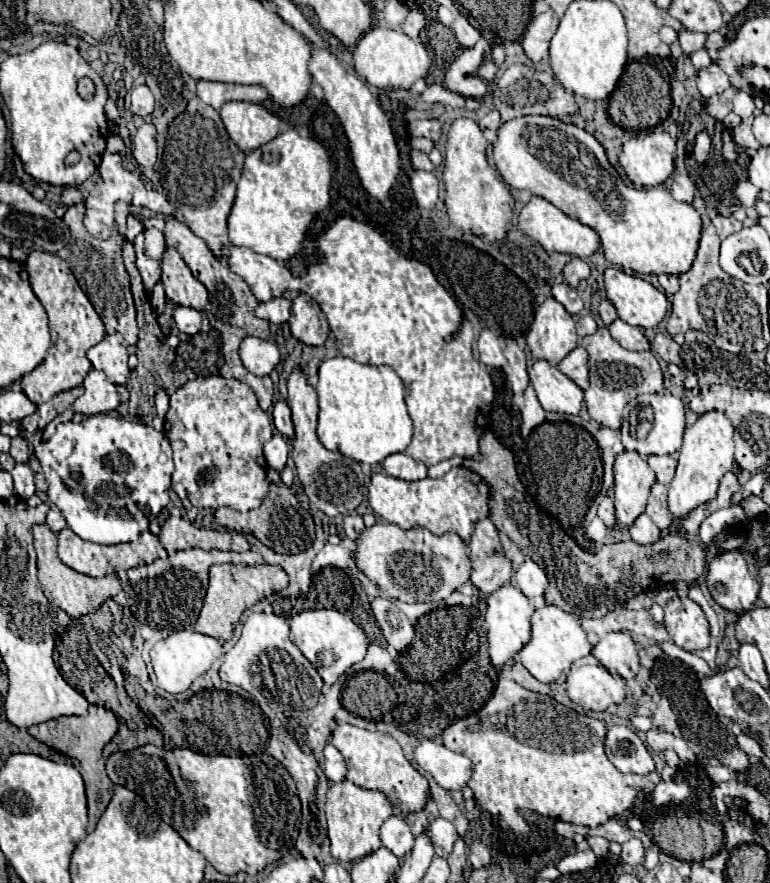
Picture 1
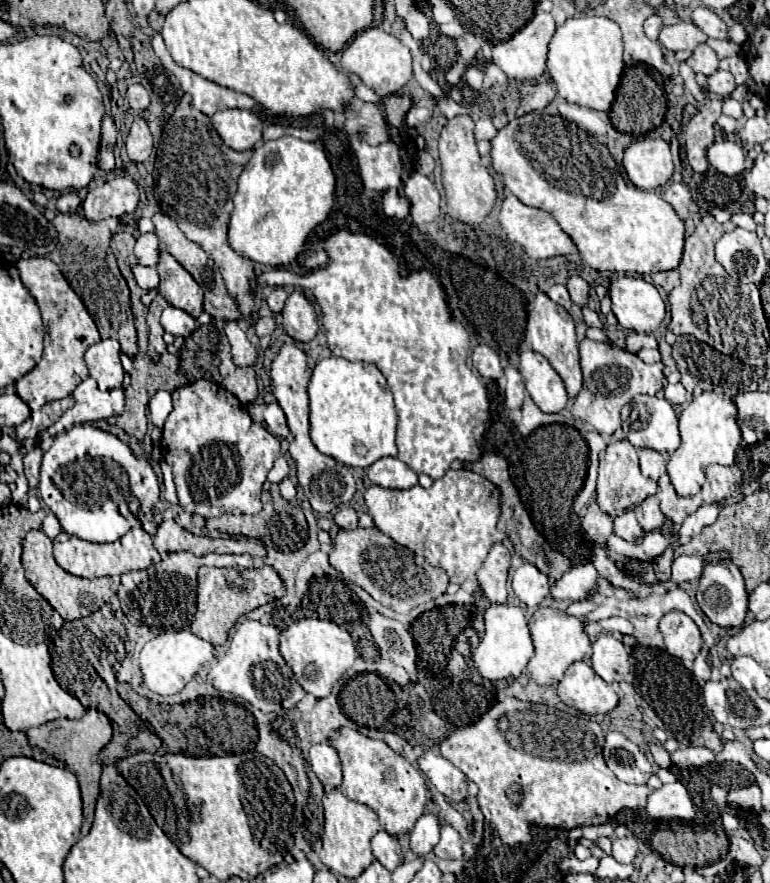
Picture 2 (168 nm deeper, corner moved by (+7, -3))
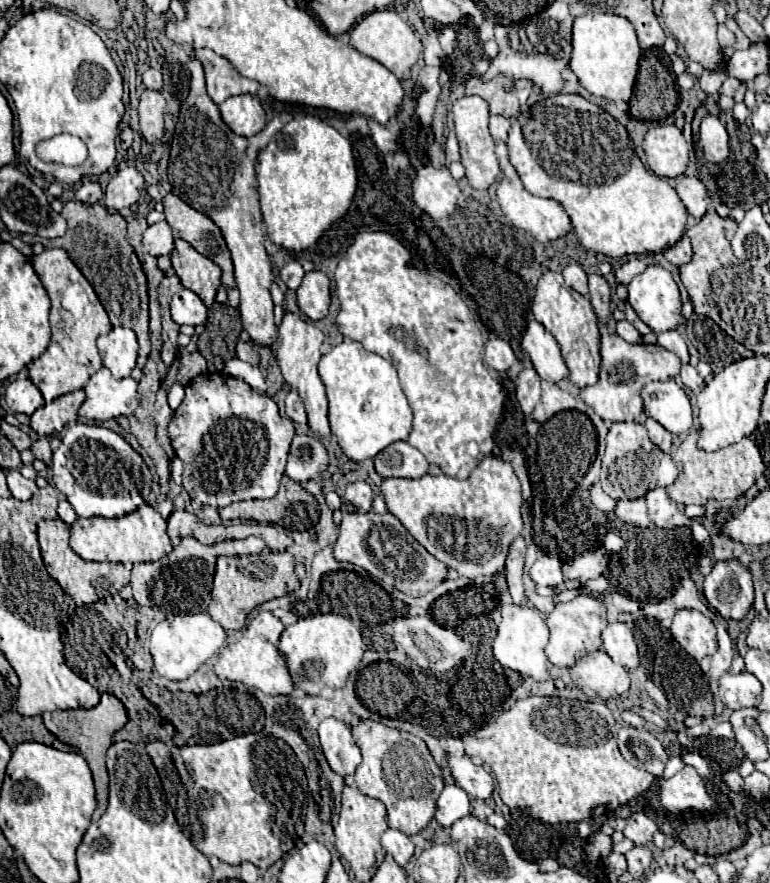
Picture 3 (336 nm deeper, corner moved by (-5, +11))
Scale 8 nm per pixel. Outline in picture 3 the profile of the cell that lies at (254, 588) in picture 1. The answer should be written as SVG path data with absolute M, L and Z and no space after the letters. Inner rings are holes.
M269 552L257 556L221 556L217 558L215 582L207 614L225 630L241 630L247 620L247 614L255 606L271 598L285 596L295 588L299 588L299 580L295 574L293 556L287 552Z

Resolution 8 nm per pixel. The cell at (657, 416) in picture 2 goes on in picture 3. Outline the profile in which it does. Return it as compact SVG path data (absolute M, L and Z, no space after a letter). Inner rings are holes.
M675 380L649 382L641 390L643 410L671 434L689 434L693 428L693 412L689 396Z

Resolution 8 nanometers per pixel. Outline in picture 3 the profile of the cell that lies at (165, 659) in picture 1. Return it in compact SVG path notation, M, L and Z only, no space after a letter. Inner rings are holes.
M181 614L159 622L149 638L149 648L155 660L155 672L169 680L185 680L197 672L225 644L225 630L207 614Z

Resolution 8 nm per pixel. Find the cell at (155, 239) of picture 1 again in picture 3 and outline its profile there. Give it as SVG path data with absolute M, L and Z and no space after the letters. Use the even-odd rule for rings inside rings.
M157 222L149 226L143 234L143 248L151 256L163 256L171 254L173 250L173 236L171 236L171 226L167 222Z

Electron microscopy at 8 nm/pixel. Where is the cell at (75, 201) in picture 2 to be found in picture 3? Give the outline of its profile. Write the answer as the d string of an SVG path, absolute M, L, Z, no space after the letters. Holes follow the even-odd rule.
M85 178L85 180L77 186L77 190L75 190L75 200L85 202L85 204L95 204L95 202L99 202L101 198L103 198L103 192L101 192L99 184L93 182L93 180L87 180L87 178Z

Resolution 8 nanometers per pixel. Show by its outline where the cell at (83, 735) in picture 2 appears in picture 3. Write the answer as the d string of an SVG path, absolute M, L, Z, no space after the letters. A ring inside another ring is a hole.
M103 694L101 702L89 710L85 708L77 708L77 710L57 710L57 712L45 712L43 714L43 722L45 728L55 734L61 742L79 748L79 752L83 754L83 758L87 760L91 772L93 772L93 780L95 780L95 790L97 790L97 810L93 814L93 822L97 822L105 808L107 808L107 794L109 794L109 776L107 776L107 768L105 768L105 752L107 748L113 744L113 732L117 732L119 728L125 726L127 722L127 712L125 706L121 704L121 700L117 700L113 694Z

